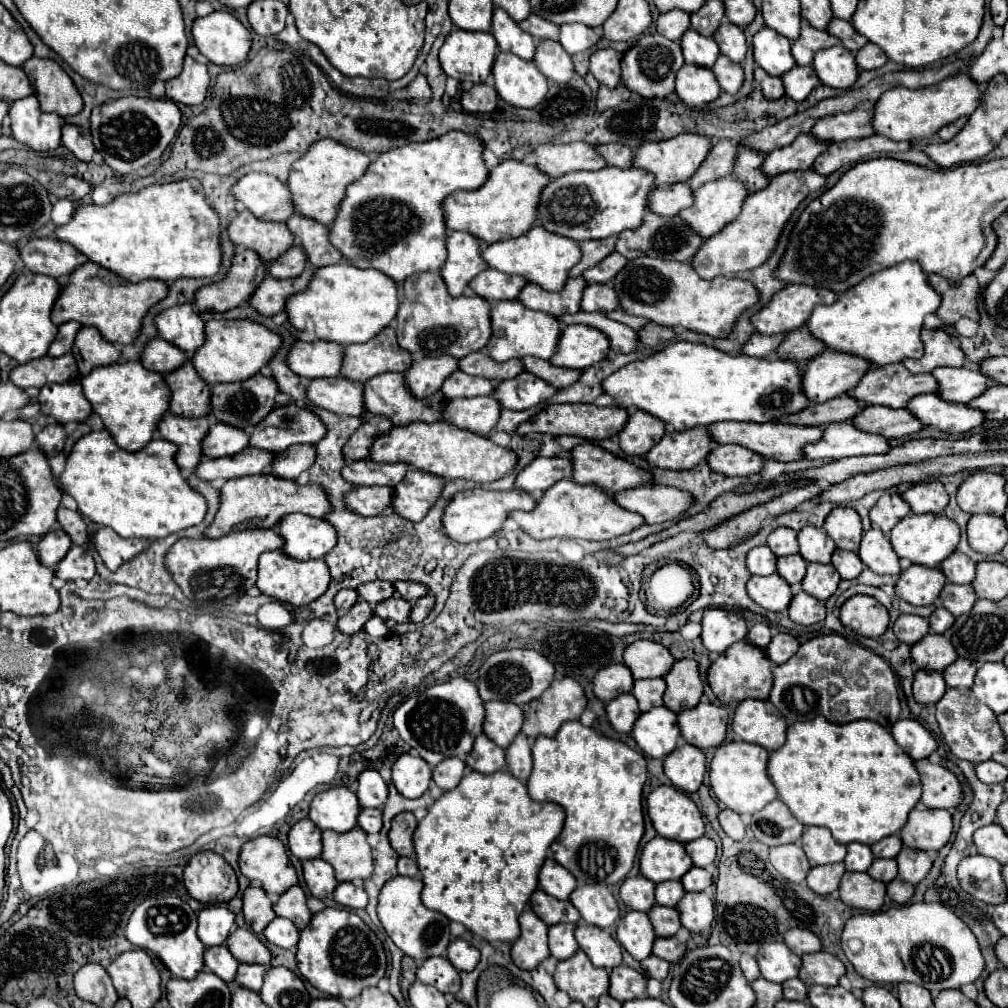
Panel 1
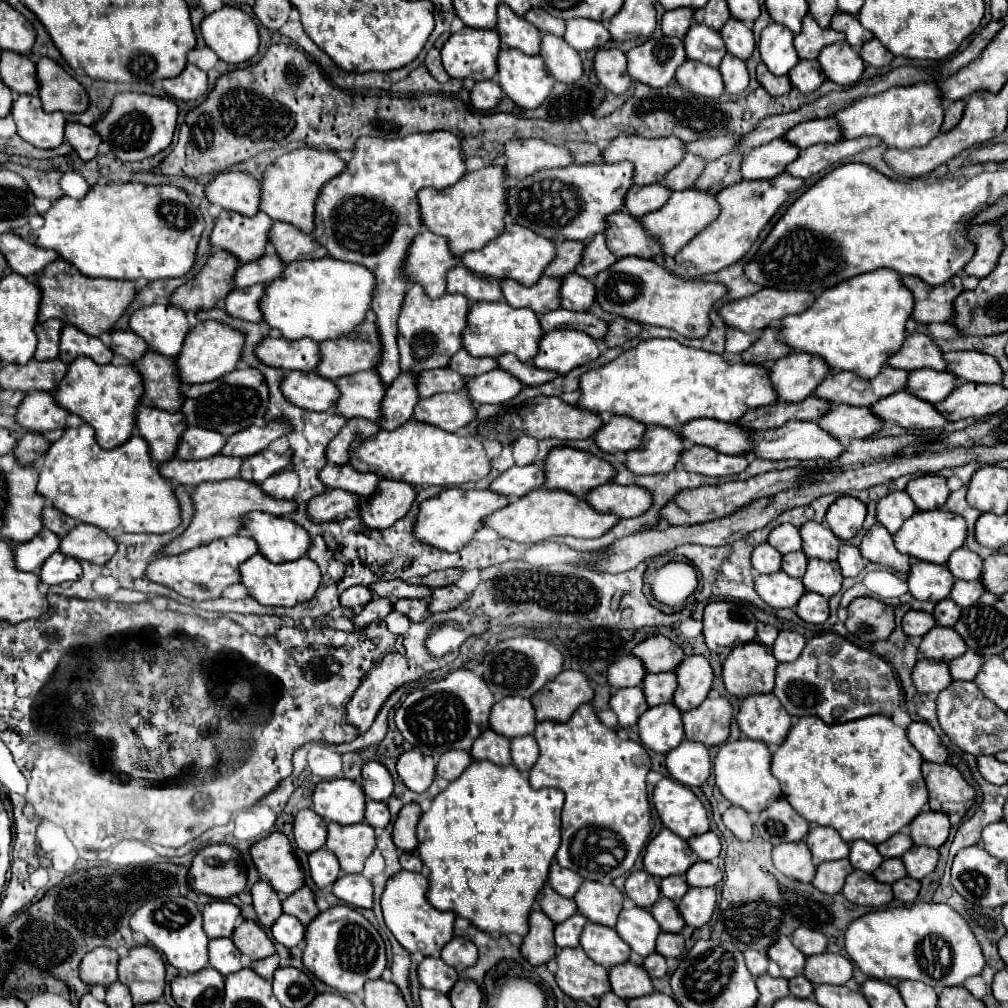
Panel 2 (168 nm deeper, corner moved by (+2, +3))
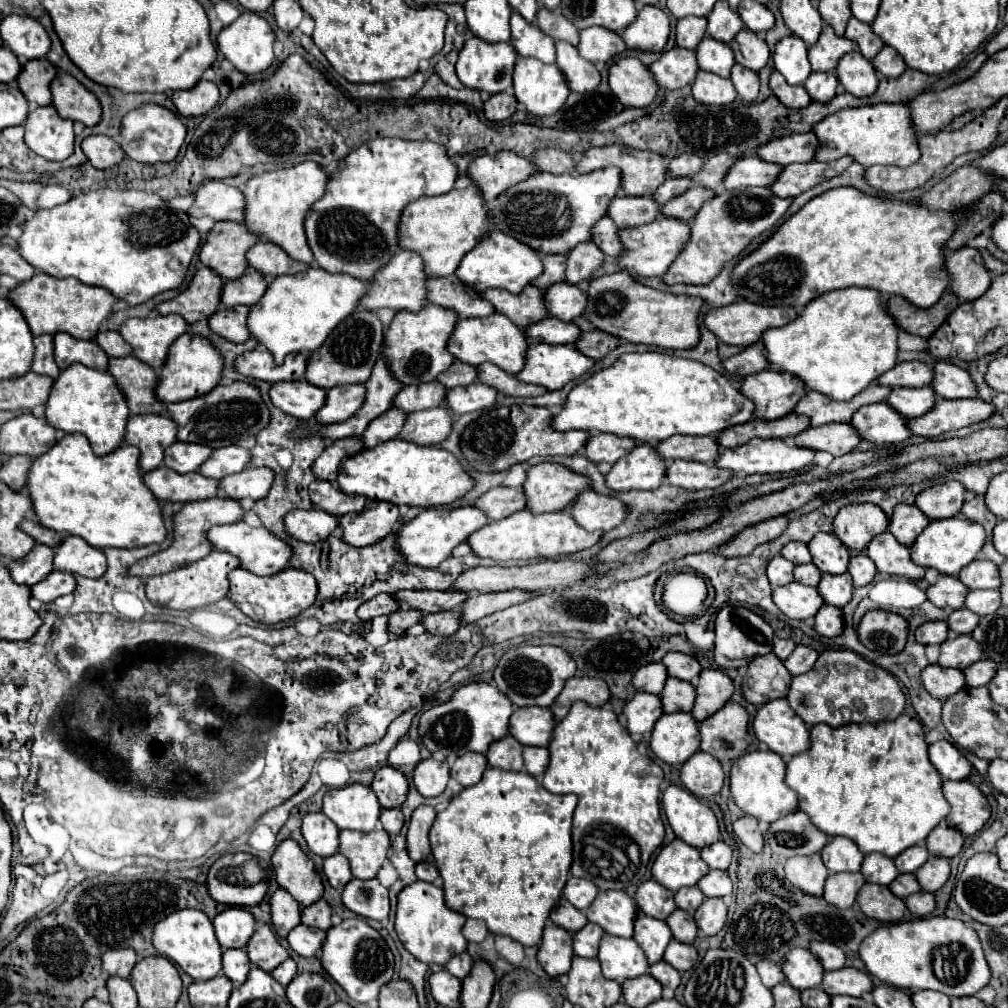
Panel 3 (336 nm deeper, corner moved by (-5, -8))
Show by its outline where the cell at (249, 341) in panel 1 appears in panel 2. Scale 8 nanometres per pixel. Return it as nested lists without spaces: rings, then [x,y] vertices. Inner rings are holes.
[[[217,320],[199,322],[195,328],[189,330],[189,336],[181,348],[181,354],[177,356],[181,382],[185,386],[213,382],[217,378],[225,376],[227,372],[233,372],[237,368],[237,362],[241,360],[243,346],[245,346],[245,334],[241,330],[235,330]]]

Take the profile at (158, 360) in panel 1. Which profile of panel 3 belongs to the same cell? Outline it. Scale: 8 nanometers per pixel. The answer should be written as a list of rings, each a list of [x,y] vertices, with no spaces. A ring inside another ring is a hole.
[[[100,329],[94,337],[94,341],[104,349],[104,353],[108,357],[124,357],[130,355],[130,347],[124,343],[122,335],[118,331],[110,331],[110,329]]]

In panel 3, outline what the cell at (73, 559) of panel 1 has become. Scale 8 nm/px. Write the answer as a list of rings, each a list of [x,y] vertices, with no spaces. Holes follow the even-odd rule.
[[[52,571],[46,579],[42,579],[40,583],[32,587],[32,597],[40,599],[42,603],[50,603],[56,597],[72,593],[74,587],[76,587],[76,581],[72,575],[62,573],[62,571]]]

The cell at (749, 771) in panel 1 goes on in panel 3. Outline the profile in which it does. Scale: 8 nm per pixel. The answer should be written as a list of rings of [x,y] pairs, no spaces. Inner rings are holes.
[[[752,751],[738,757],[730,771],[730,791],[732,791],[734,803],[744,813],[766,823],[774,823],[776,819],[796,811],[798,793],[786,785],[784,775],[786,775],[786,763],[782,761],[780,755],[772,751]]]

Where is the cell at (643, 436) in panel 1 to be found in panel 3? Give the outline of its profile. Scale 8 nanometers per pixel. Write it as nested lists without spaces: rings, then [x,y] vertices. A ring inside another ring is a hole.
[[[592,433],[584,445],[584,455],[592,463],[614,465],[620,457],[628,455],[628,451],[632,451],[632,447],[634,447],[632,439],[616,439],[616,435]]]

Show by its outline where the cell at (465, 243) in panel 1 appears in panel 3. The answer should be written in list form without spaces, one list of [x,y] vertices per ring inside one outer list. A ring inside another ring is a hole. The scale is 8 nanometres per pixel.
[[[402,249],[384,267],[380,267],[380,271],[374,273],[370,283],[366,283],[368,291],[360,299],[360,305],[364,309],[370,309],[370,311],[372,309],[382,309],[382,307],[388,307],[388,309],[394,309],[394,311],[402,311],[402,309],[420,311],[426,303],[424,283],[426,283],[426,277],[424,277],[424,265],[422,265],[420,255]]]

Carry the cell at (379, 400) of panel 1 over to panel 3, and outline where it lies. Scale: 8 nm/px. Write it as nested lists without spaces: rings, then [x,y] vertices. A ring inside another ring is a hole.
[[[364,385],[332,387],[326,391],[326,401],[314,417],[322,425],[338,423],[340,419],[348,419],[348,415],[354,415],[360,409],[360,403],[364,403]]]

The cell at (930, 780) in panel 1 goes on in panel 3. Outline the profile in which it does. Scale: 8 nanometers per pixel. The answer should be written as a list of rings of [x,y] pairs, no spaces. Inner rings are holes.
[[[944,781],[944,797],[952,811],[946,817],[948,827],[956,827],[964,835],[980,831],[992,815],[984,793],[970,781]]]

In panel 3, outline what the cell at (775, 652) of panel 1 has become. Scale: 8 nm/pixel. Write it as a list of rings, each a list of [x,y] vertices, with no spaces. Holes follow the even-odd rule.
[[[798,645],[796,651],[784,661],[784,665],[788,667],[788,671],[792,675],[802,675],[814,667],[816,659],[818,659],[818,651],[814,651],[812,647],[806,647],[806,645]]]

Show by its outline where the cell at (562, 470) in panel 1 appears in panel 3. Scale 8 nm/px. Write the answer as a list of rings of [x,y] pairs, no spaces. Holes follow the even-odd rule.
[[[494,487],[488,493],[480,495],[476,501],[472,501],[472,507],[484,511],[490,521],[500,521],[524,509],[524,495],[520,495],[520,487]]]

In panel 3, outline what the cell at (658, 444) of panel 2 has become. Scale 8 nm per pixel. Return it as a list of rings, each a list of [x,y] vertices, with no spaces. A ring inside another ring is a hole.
[[[638,445],[604,475],[606,487],[612,491],[652,491],[664,479],[666,461],[652,451],[652,445]]]

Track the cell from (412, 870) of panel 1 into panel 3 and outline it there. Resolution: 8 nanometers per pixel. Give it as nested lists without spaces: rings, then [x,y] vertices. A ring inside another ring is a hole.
[[[422,861],[416,865],[416,877],[420,881],[428,881],[428,883],[434,883],[438,877],[440,877],[440,871],[434,863],[428,863],[428,861]]]

